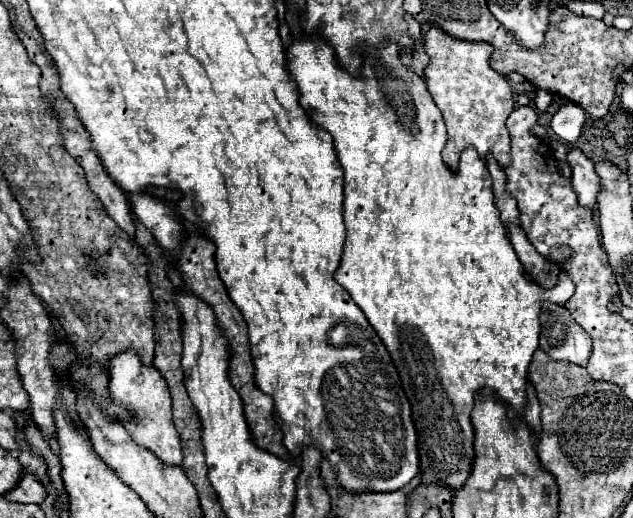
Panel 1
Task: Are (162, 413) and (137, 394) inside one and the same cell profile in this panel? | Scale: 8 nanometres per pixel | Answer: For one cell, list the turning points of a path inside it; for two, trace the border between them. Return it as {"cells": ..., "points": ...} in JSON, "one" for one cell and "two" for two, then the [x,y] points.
{"cells":"one","points":[[149,407]]}

